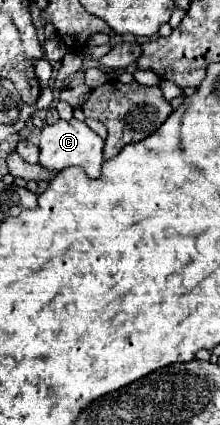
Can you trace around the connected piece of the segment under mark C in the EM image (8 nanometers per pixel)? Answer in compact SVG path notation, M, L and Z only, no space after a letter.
M75 118L71 120L57 120L53 124L47 124L41 130L41 142L39 142L41 158L39 164L45 168L69 168L69 166L81 166L87 176L97 178L101 174L101 164L103 164L103 140L85 124Z

